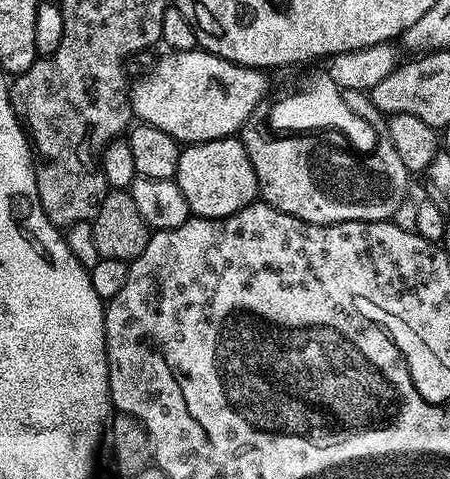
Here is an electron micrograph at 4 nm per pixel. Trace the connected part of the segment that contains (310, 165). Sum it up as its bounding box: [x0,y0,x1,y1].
[238,117,410,223]

